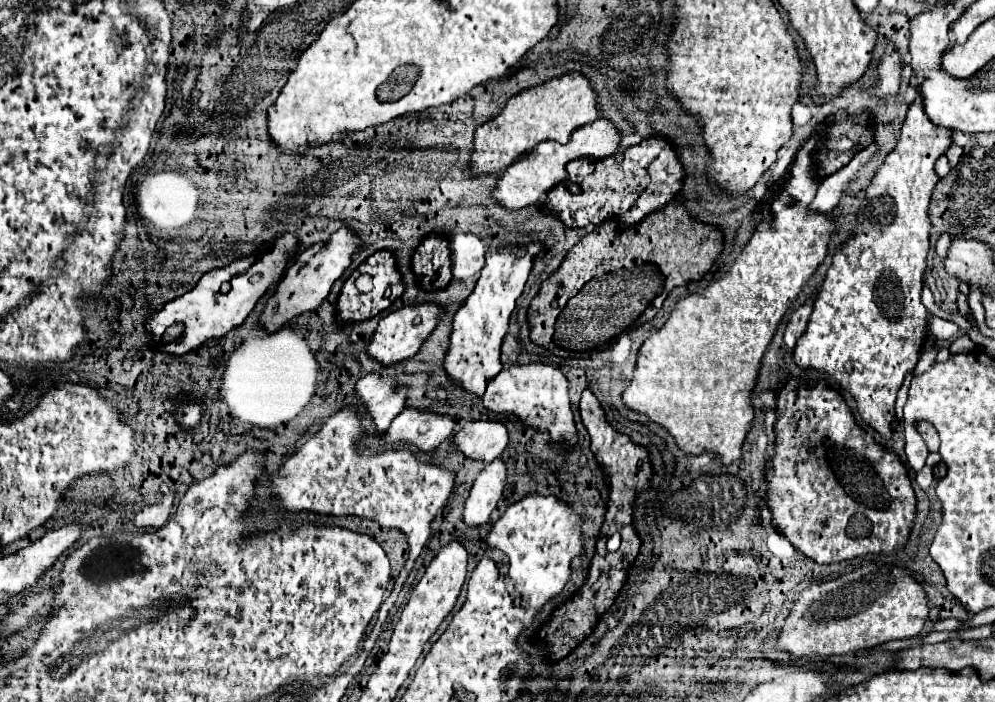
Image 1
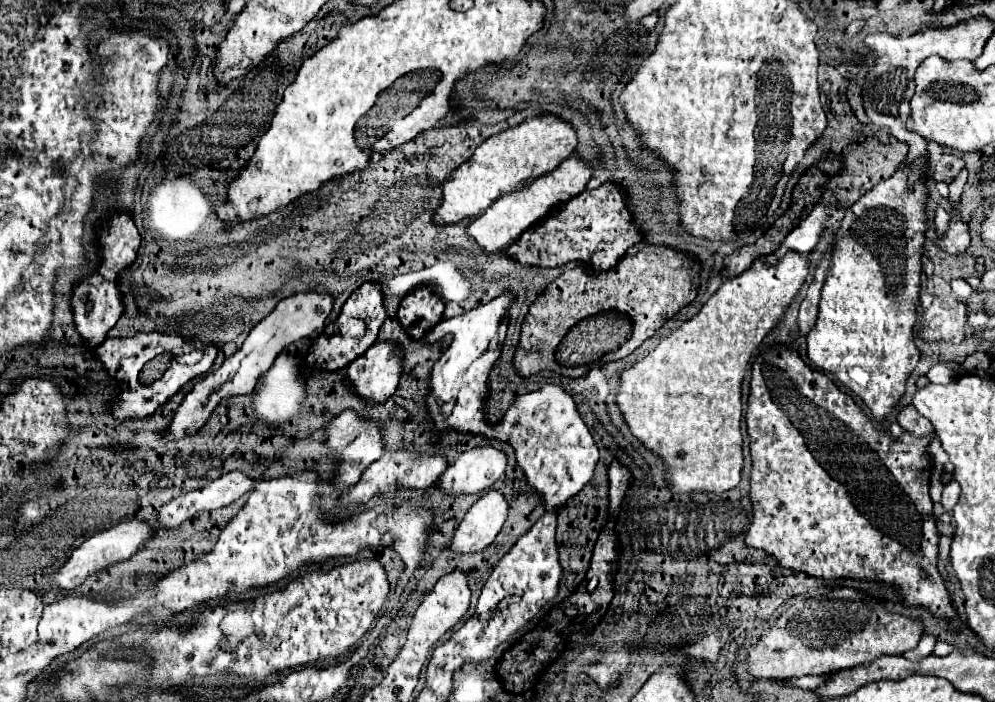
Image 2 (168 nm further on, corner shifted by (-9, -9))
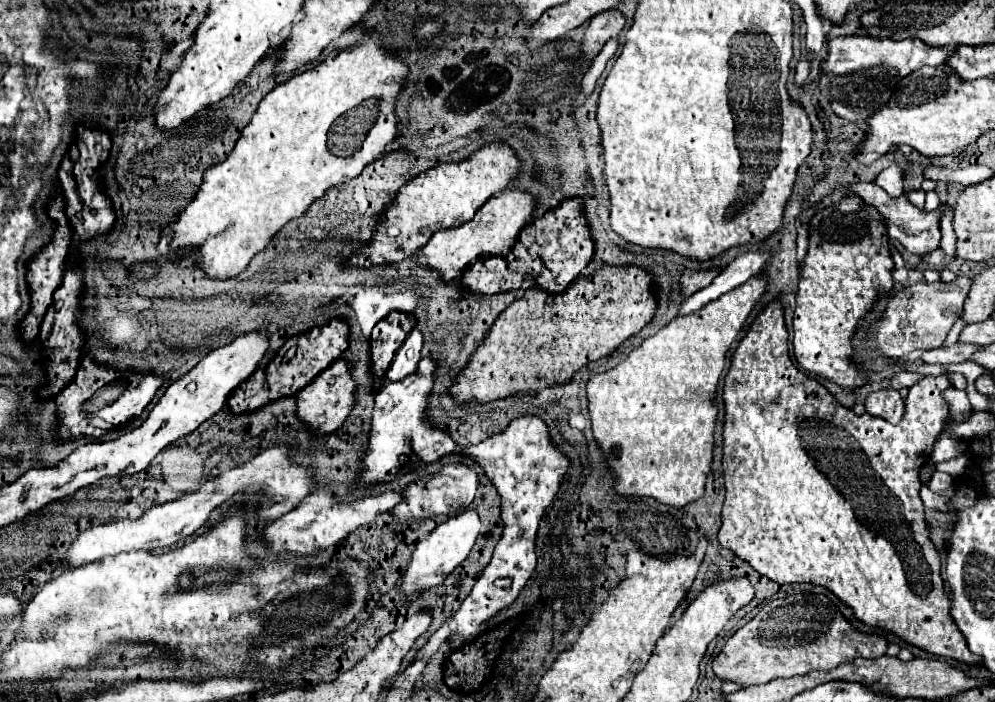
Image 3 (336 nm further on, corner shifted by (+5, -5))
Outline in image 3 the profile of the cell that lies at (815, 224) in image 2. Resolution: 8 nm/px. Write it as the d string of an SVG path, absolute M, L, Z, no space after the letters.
M751 250L751 252L745 252L741 254L735 262L731 262L707 288L691 294L689 298L685 298L679 306L679 316L689 316L697 310L701 310L705 304L717 300L721 294L745 284L751 276L757 276L765 264L769 254L765 252L757 252L757 250Z

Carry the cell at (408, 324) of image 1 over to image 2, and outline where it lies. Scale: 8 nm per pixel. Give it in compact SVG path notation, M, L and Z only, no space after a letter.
M375 342L347 366L347 380L369 402L385 402L403 374L403 356L397 342Z

